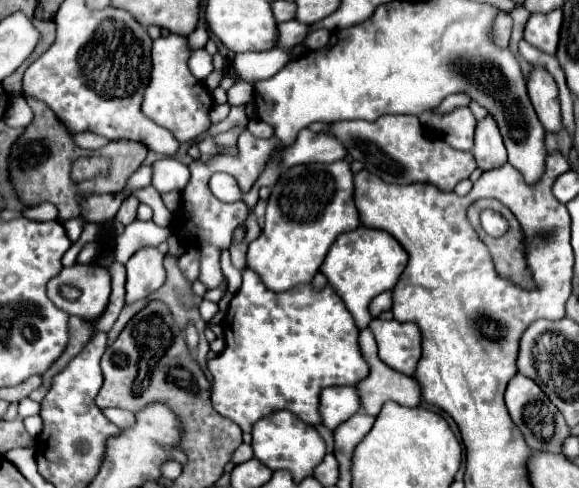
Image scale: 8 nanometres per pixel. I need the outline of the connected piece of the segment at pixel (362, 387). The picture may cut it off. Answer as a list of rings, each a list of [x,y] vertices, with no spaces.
[[[370,329],[360,333],[360,349],[364,349],[366,363],[370,365],[368,377],[356,383],[362,413],[376,417],[386,401],[396,401],[404,407],[416,407],[420,403],[420,389],[416,379],[392,371],[378,359],[376,341]]]

